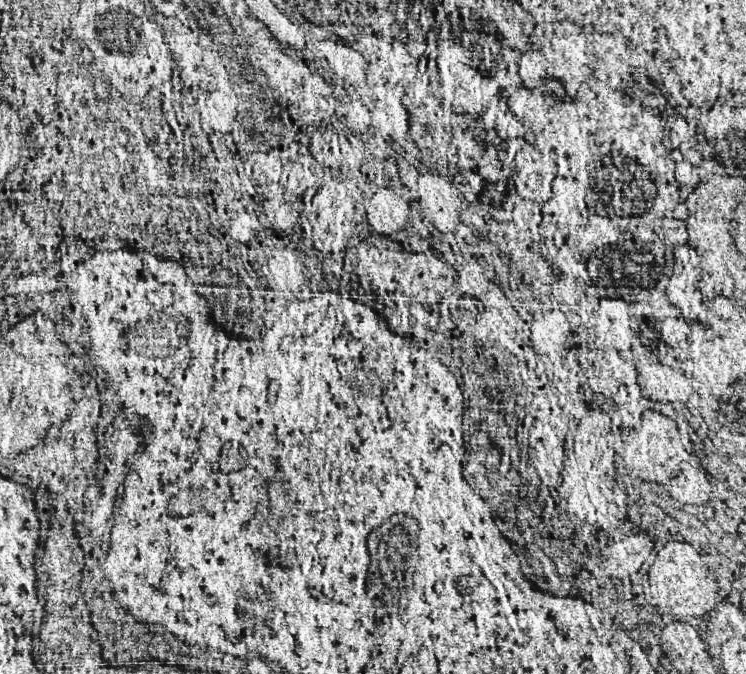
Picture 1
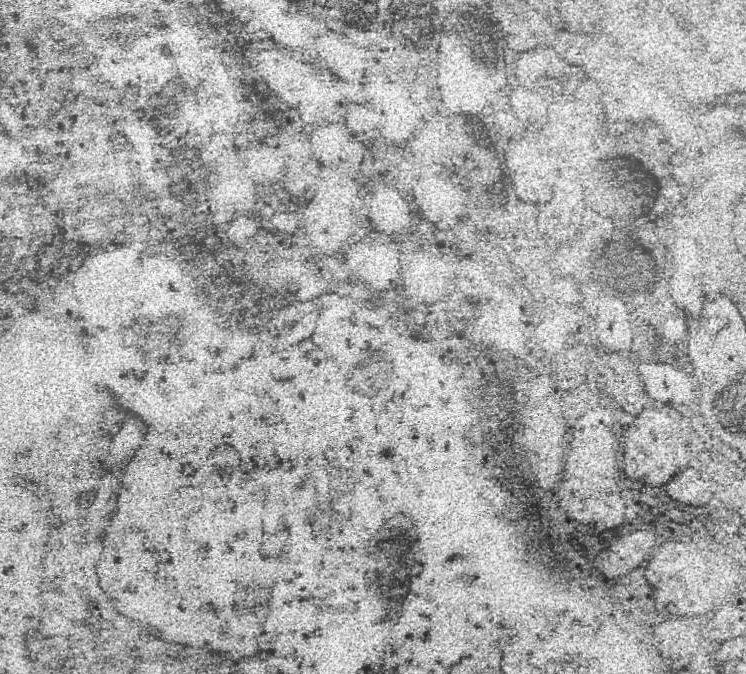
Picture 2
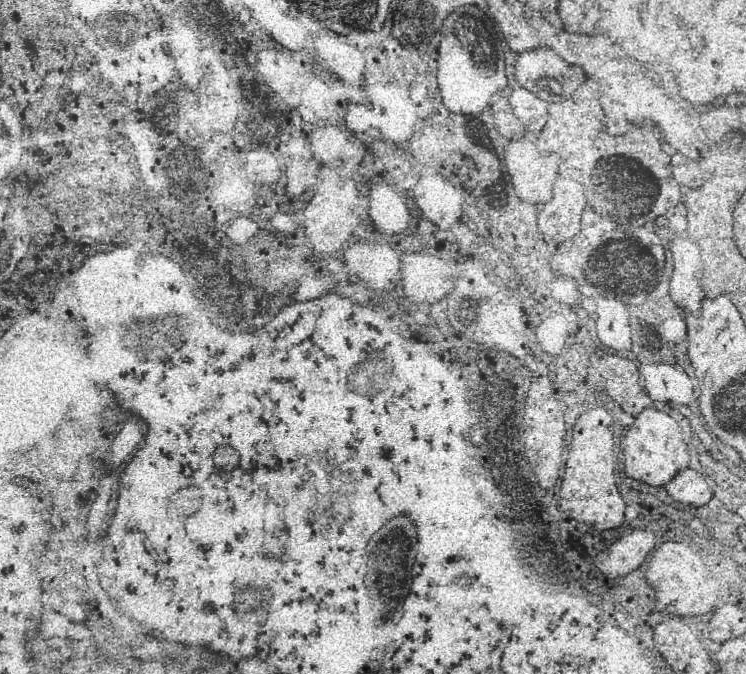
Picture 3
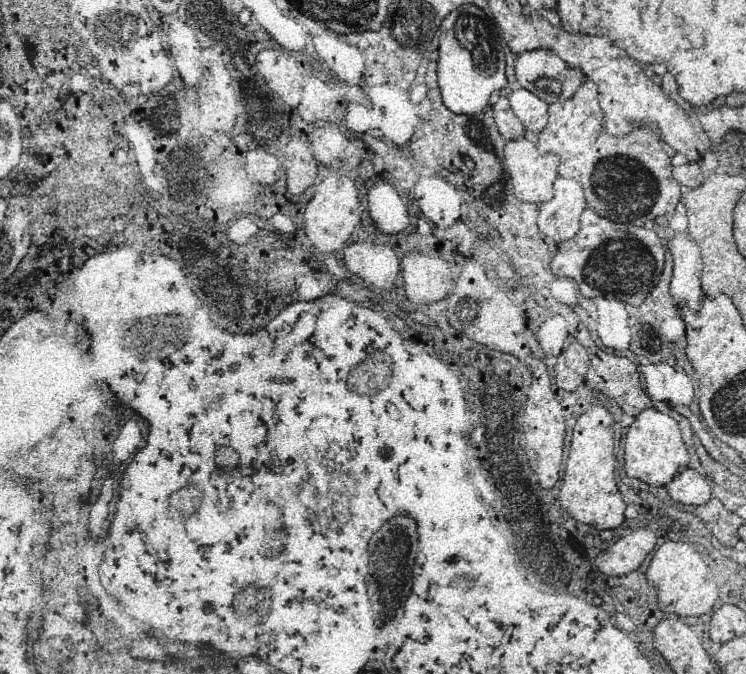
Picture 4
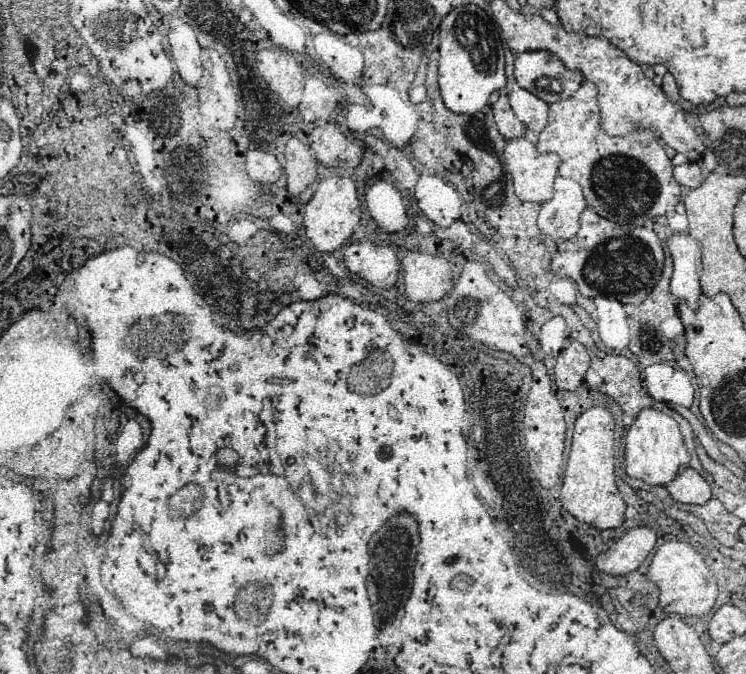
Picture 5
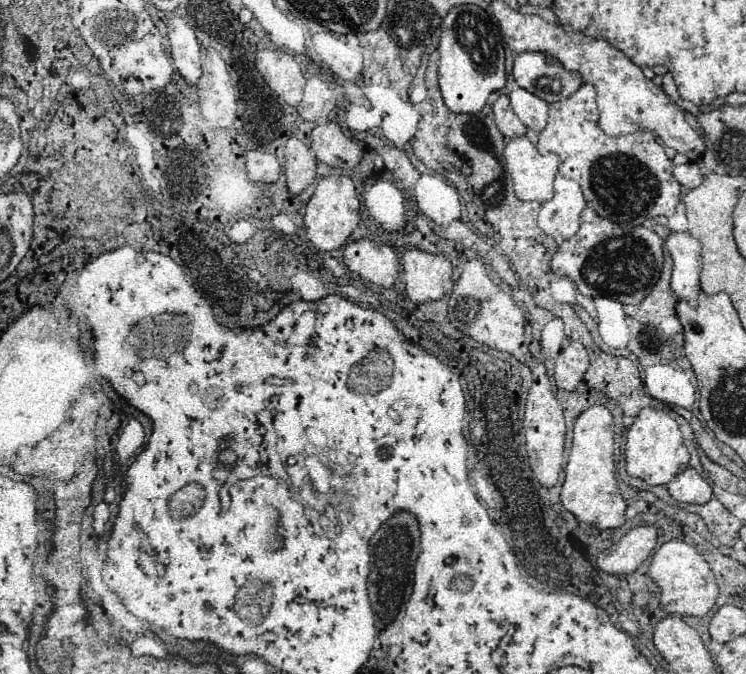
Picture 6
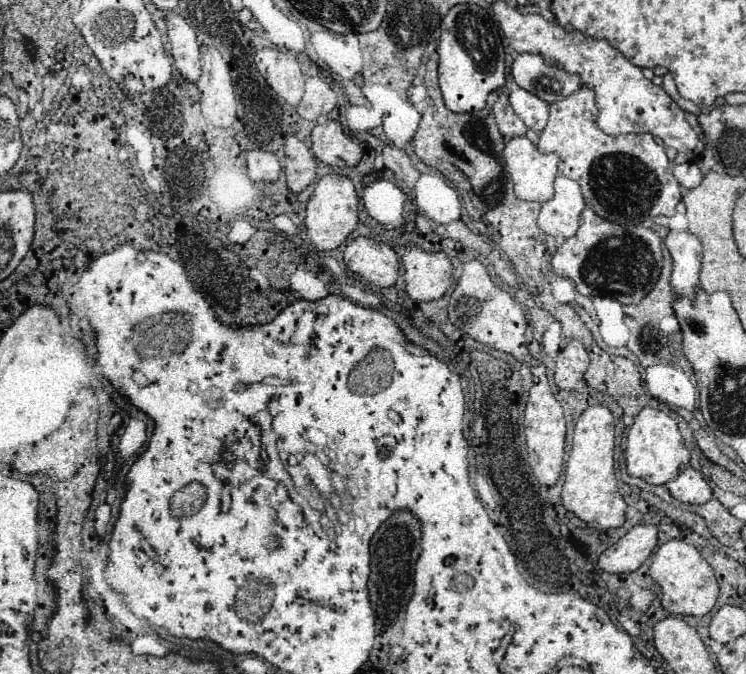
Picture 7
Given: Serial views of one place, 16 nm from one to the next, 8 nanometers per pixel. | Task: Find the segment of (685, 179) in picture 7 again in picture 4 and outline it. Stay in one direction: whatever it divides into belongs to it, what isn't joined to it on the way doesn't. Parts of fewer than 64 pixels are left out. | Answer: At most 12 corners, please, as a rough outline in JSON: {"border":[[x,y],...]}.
{"border":[[696,162],[674,166],[674,178],[686,188],[702,182]]}

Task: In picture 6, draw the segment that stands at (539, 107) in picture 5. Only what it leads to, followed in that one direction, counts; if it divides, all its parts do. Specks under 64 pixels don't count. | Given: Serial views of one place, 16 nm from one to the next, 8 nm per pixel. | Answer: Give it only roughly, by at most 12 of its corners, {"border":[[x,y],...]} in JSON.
{"border":[[524,88],[508,98],[514,112],[528,128],[546,126],[548,104]]}

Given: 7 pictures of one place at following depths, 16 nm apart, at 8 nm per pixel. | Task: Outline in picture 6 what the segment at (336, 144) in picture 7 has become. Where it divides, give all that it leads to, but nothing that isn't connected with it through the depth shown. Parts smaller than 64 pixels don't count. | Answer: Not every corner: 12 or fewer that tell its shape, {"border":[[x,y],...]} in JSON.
{"border":[[338,120],[312,130],[312,152],[332,168],[350,168],[362,148]]}

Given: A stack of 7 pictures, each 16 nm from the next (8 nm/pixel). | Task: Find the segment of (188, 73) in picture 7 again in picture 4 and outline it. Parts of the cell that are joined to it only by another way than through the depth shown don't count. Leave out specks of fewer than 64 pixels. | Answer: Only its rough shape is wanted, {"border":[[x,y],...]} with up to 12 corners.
{"border":[[172,18],[168,32],[174,68],[196,86],[202,78],[200,44],[192,28]]}

